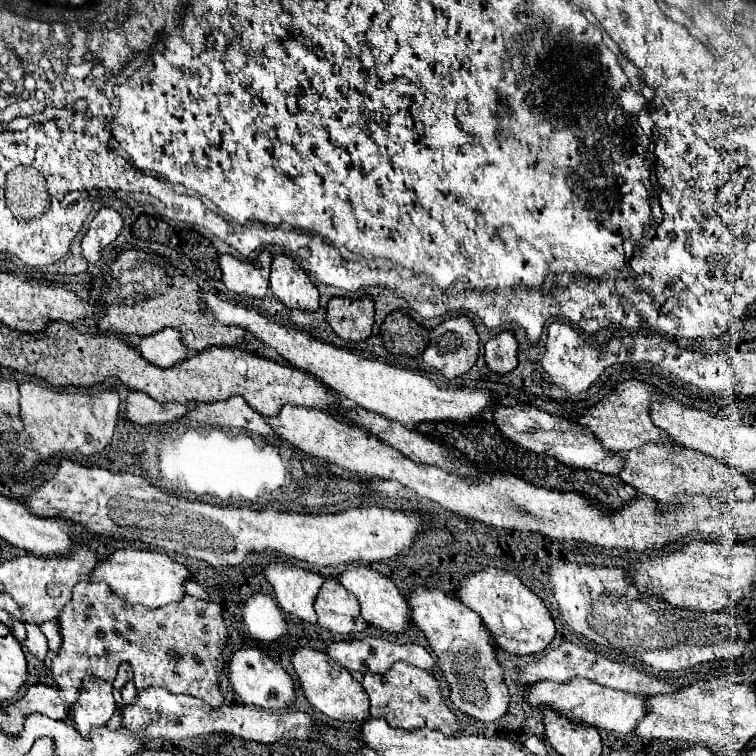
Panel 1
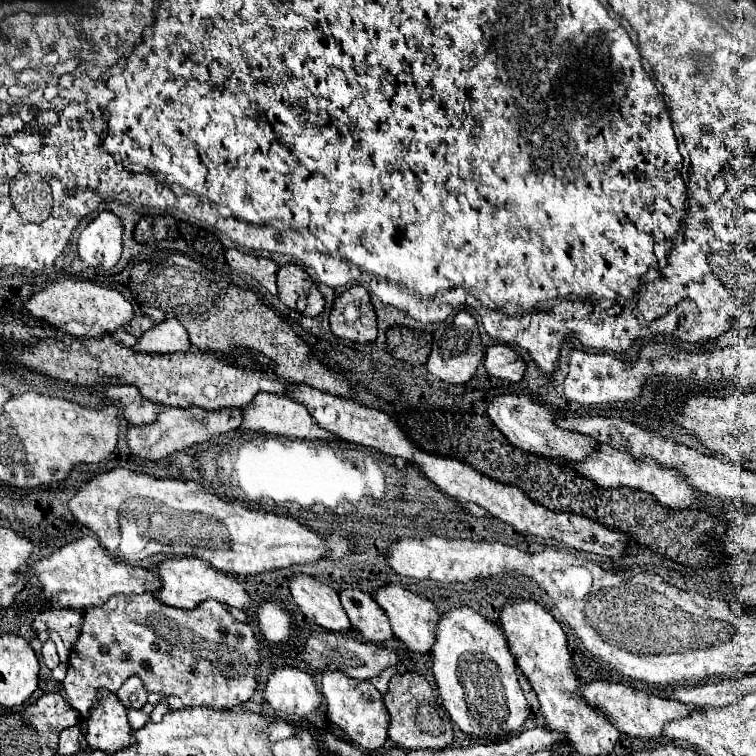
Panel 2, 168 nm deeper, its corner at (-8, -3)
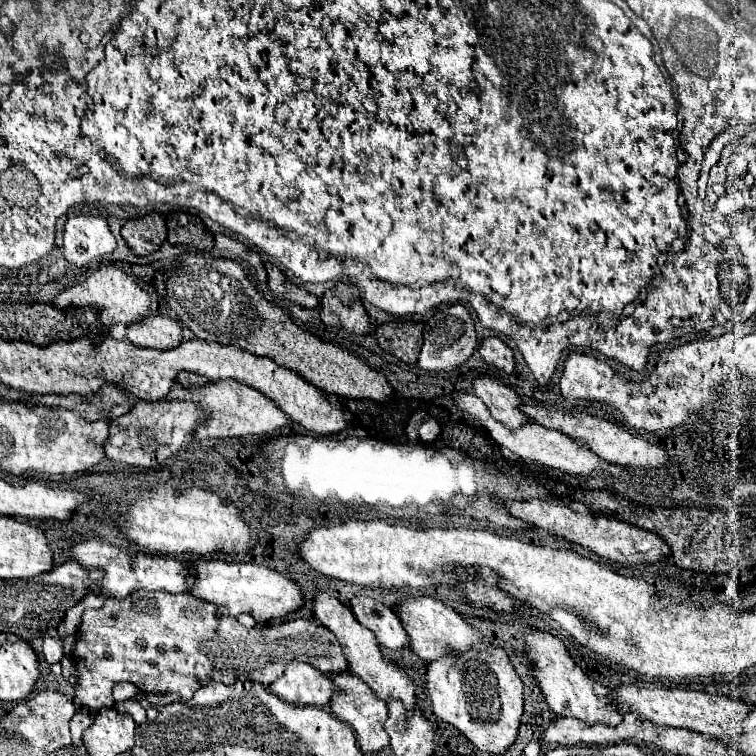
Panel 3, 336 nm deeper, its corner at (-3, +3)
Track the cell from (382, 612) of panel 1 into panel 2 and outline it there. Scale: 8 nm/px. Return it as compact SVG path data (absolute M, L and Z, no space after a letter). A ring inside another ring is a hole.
M401 584L379 586L379 588L375 588L373 598L385 610L395 638L399 638L413 652L429 652L431 650L431 644L435 640L435 626L437 626L437 620L439 620L439 612L437 612L433 602L401 588Z

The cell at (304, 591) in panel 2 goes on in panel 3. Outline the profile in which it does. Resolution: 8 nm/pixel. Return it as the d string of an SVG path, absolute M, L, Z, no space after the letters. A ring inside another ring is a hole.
M318 592L316 602L314 602L314 616L316 616L318 622L322 622L338 638L338 642L344 650L344 658L348 662L348 672L362 678L374 690L374 694L378 698L382 698L384 702L388 698L400 700L406 708L406 716L410 716L414 712L414 706L416 706L416 694L414 694L414 684L412 684L410 676L398 664L388 662L382 656L374 634L366 626L360 626L360 622L354 618L352 610L348 606L344 606L342 602L338 602L336 598L332 598L324 592Z

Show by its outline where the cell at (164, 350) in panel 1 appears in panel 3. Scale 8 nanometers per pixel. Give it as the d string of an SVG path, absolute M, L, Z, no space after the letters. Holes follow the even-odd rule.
M150 314L142 322L128 326L128 340L142 348L170 350L182 342L182 326L174 318Z

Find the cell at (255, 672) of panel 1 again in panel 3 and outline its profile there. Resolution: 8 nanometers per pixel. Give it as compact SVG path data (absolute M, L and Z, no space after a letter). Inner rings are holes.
M290 662L284 674L270 686L270 692L298 706L328 706L338 686L332 682L330 674L322 674L314 666Z

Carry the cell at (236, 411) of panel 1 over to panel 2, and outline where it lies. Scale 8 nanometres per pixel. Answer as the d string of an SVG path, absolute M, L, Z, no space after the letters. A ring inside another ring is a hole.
M167 406L153 424L145 424L145 426L129 426L127 430L127 444L131 448L133 456L145 458L145 460L161 460L177 450L183 450L187 446L199 444L199 442L207 442L211 436L219 436L223 432L233 432L241 426L243 422L243 408L219 408L219 410L205 410L205 408L173 408Z

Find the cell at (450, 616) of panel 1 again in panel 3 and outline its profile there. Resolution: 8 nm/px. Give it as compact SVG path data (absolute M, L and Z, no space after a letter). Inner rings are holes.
M500 648L470 650L462 658L440 658L428 666L426 682L434 714L458 728L480 752L502 754L516 740L522 716L522 680Z

